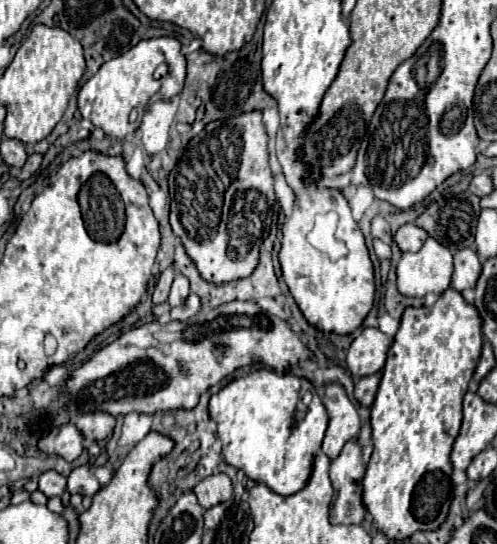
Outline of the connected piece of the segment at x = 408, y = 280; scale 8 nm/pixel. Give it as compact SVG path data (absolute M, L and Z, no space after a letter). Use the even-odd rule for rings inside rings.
M428 238L420 252L404 252L398 266L398 290L402 296L424 298L426 294L444 294L450 288L452 252Z

